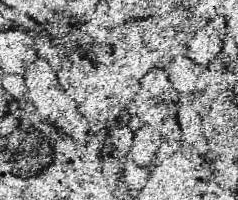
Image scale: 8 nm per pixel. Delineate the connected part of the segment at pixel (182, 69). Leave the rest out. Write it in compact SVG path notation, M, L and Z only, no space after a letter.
M179 54L169 66L167 66L167 74L169 74L169 82L171 86L181 94L181 92L189 92L191 82L195 82L197 78L197 64L187 56L187 54Z

